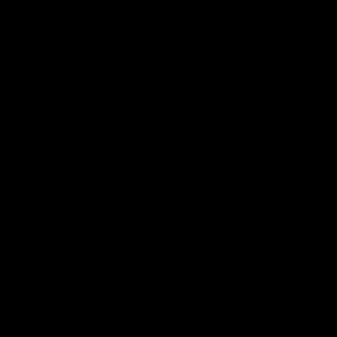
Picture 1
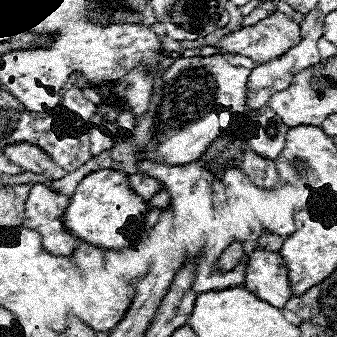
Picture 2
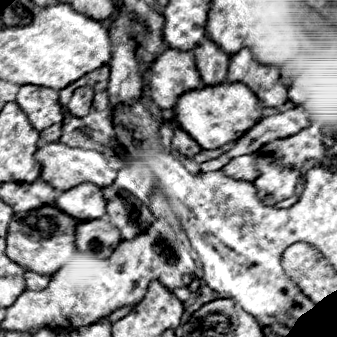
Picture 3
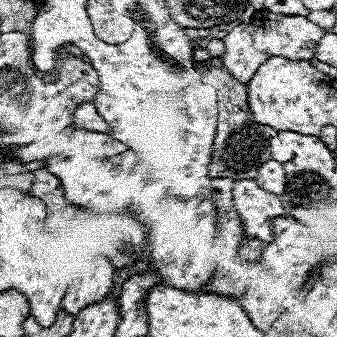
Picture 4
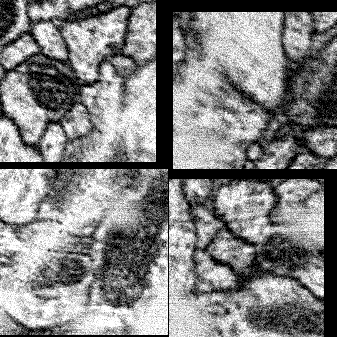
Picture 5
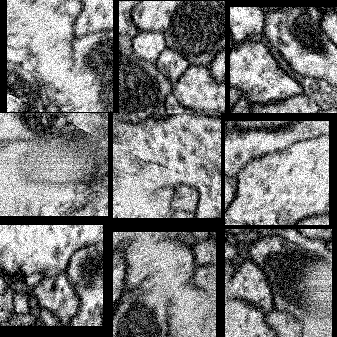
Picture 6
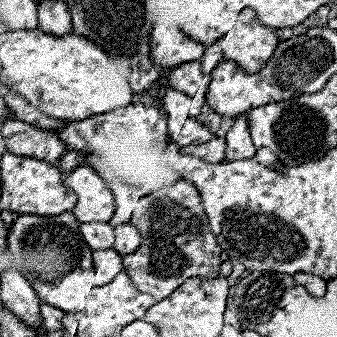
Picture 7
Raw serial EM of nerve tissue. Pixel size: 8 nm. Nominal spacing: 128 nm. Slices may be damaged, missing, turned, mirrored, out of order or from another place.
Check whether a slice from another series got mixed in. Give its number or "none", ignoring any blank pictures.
none

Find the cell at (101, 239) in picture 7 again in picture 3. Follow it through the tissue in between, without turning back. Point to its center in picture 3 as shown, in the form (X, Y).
(84, 202)

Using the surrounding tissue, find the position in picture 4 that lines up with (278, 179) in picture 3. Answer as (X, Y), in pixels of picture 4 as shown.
(83, 99)

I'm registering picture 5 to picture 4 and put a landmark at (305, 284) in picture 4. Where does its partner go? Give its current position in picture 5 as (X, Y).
(86, 7)

